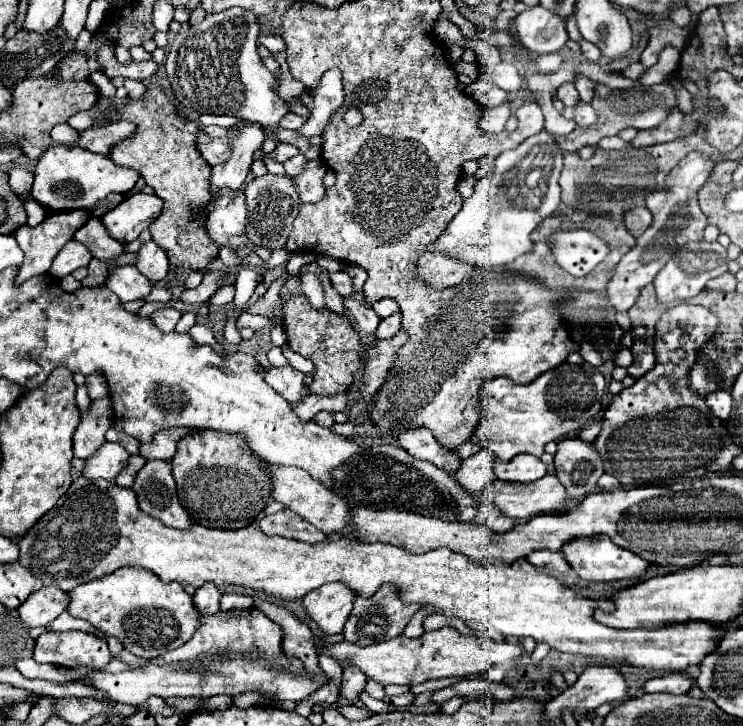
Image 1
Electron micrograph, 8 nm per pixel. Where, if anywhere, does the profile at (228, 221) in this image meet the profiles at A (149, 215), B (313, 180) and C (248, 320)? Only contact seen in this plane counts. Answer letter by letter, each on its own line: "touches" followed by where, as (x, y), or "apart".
A: apart
B: apart
C: apart

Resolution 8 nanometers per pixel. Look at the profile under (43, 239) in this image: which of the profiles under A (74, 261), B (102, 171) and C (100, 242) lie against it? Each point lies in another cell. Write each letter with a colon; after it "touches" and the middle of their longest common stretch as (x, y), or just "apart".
A: touches (57, 253)
B: touches (70, 210)
C: touches (80, 227)

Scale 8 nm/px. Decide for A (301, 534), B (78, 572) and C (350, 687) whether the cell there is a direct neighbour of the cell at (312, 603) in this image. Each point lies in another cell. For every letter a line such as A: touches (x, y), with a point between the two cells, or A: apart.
A: apart
B: touches (330, 582)
C: apart

